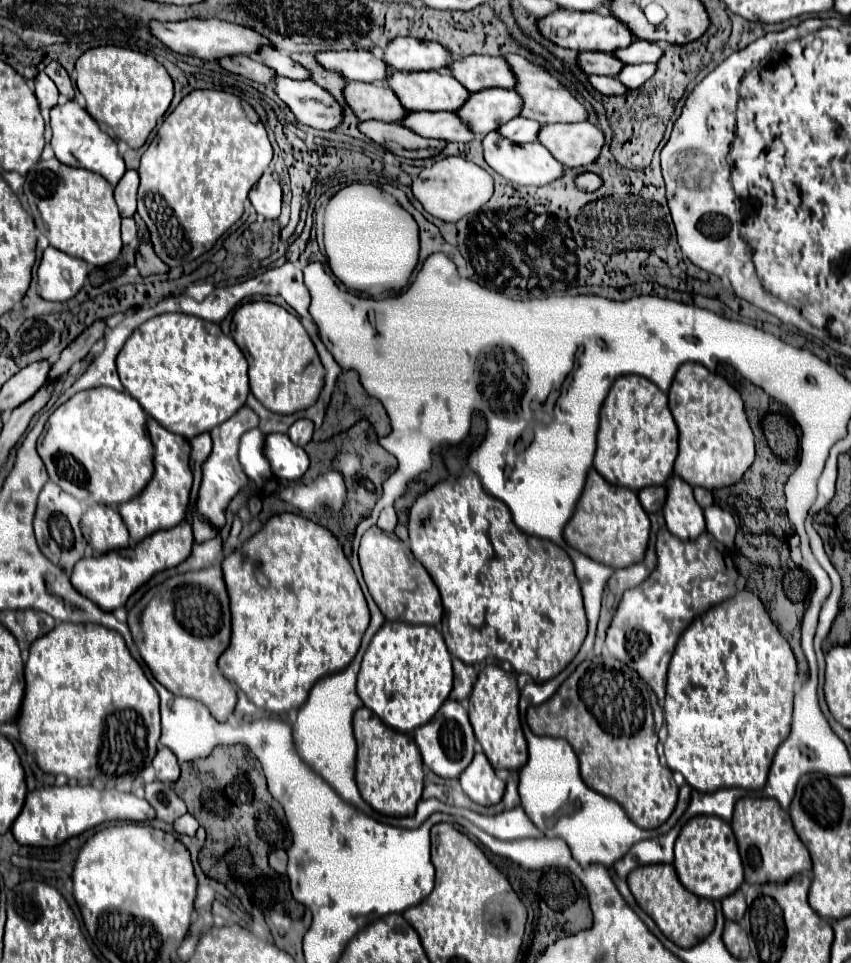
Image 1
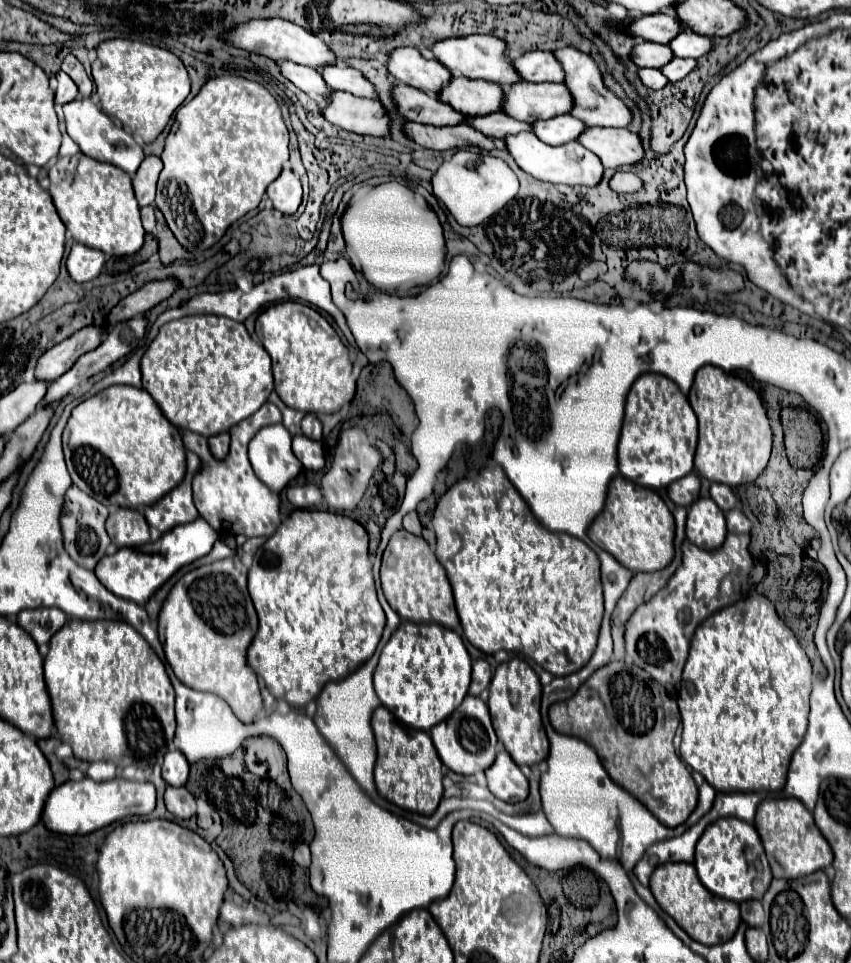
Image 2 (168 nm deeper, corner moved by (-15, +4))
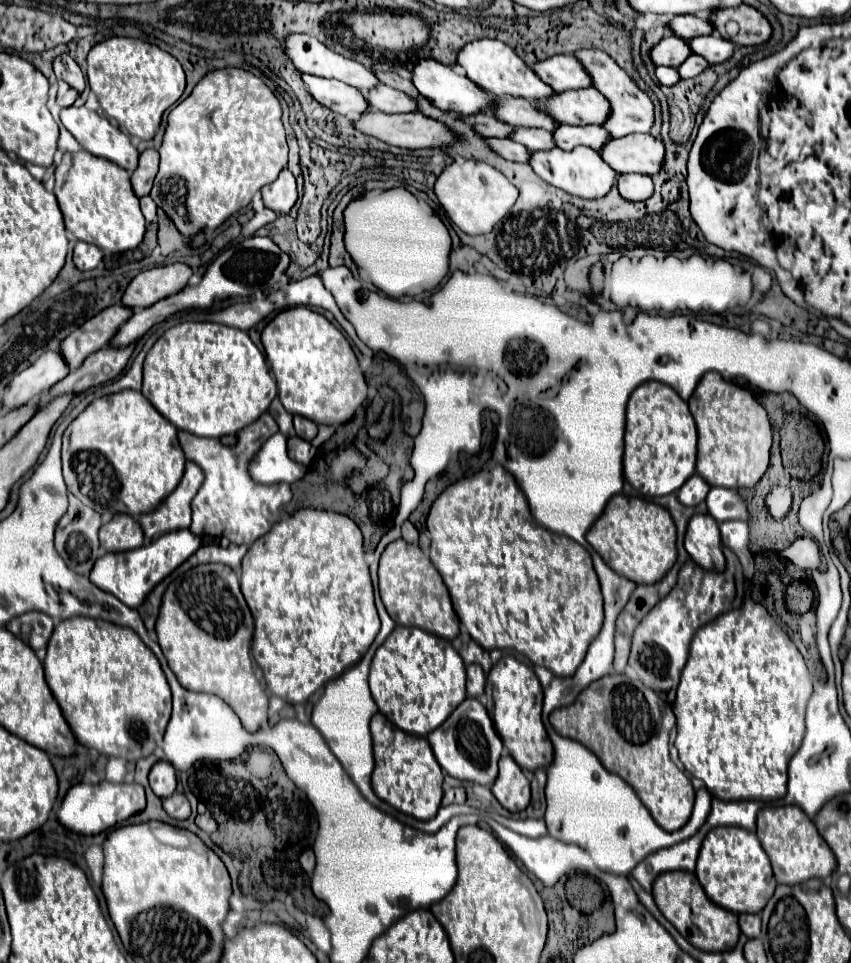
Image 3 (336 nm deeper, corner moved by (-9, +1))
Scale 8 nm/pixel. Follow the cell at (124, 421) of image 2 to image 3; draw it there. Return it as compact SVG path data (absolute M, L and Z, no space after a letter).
M123 390L97 398L69 424L69 450L63 454L65 484L73 496L99 514L139 516L151 512L177 488L183 470L185 454L177 440L177 428L165 420L141 392Z

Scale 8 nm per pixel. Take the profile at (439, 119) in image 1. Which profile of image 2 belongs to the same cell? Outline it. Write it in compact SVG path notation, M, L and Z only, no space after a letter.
M487 113L487 115L471 115L467 117L467 125L473 129L479 129L487 137L501 139L509 133L519 133L519 131L531 131L529 123L515 121L513 117L507 117L505 113Z

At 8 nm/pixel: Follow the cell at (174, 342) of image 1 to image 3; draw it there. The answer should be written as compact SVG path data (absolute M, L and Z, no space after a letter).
M183 322L169 328L149 350L143 394L179 430L221 438L237 434L265 414L277 396L277 384L247 332L213 322Z

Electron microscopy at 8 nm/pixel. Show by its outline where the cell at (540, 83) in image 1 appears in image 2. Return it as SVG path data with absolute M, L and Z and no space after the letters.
M563 47L563 49L553 51L553 55L565 71L563 83L569 89L571 99L573 99L573 107L571 107L569 115L583 121L587 127L593 127L593 125L597 125L597 127L627 127L629 125L629 121L631 121L629 107L621 99L617 99L611 91L605 89L605 85L601 81L601 73L599 73L595 61L587 53L581 53L573 47Z

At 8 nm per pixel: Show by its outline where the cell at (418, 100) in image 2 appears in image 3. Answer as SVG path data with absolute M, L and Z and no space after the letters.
M469 116L465 120L469 124L473 124L475 130L479 134L483 134L485 138L509 138L515 130L515 126L505 124L503 120L499 120L495 116Z

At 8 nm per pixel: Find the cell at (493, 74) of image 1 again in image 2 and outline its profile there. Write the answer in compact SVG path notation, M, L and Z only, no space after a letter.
M529 51L519 59L513 59L511 65L523 81L563 83L563 69L559 69L559 63L549 51Z

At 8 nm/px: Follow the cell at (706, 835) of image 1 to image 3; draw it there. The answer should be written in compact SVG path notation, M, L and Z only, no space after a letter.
M719 826L713 828L703 840L697 870L695 870L705 894L721 908L735 914L759 914L777 888L769 856L761 848L755 832L739 826Z

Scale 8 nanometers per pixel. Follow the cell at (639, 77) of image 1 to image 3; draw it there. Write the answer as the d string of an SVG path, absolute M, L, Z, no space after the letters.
M693 54L693 56L689 56L689 58L685 60L685 64L679 66L679 74L681 74L681 78L695 78L695 76L699 76L703 70L707 70L709 66L711 66L711 64L709 64L703 56Z

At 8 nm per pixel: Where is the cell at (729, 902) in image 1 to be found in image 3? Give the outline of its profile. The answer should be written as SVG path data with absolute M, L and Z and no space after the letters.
M739 914L739 926L747 938L757 938L761 932L761 916L759 914Z

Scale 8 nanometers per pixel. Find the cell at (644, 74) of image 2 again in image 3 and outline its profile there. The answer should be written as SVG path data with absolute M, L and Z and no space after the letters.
M657 66L655 74L657 74L659 82L665 84L665 86L673 86L673 84L677 84L681 80L677 68L669 68L669 66Z

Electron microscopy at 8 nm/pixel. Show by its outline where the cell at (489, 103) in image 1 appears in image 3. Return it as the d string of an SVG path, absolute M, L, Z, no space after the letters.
M595 88L569 90L553 96L553 100L541 100L537 106L545 112L551 112L551 116L555 120L561 120L561 124L571 126L603 126L611 114L609 100Z

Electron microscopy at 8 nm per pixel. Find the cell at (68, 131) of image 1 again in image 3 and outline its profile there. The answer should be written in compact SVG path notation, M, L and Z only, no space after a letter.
M69 106L69 108L63 108L61 110L61 122L63 126L83 144L83 148L95 156L101 156L101 158L107 158L115 164L119 164L121 168L125 168L127 172L133 172L137 168L137 158L139 158L139 152L137 148L131 144L131 138L121 132L117 126L113 126L105 116L99 116L97 112L91 112L87 110L85 106Z

